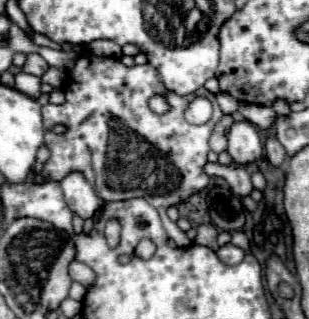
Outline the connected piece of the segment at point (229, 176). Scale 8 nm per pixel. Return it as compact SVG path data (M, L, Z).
M207 162L205 166L205 172L209 176L221 176L225 178L227 186L233 190L233 194L237 196L249 196L251 190L253 190L253 184L251 184L251 176L249 172L243 168L243 166L221 166L221 164L211 164Z

